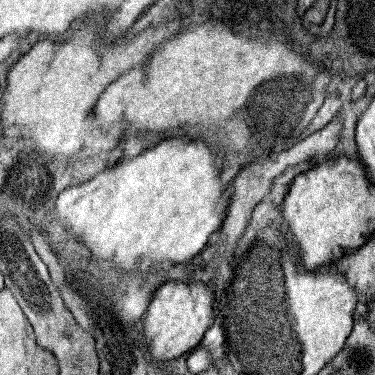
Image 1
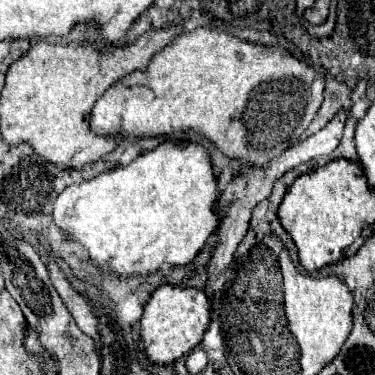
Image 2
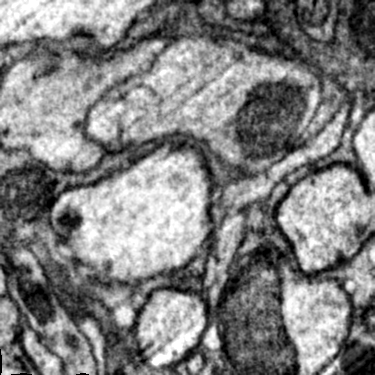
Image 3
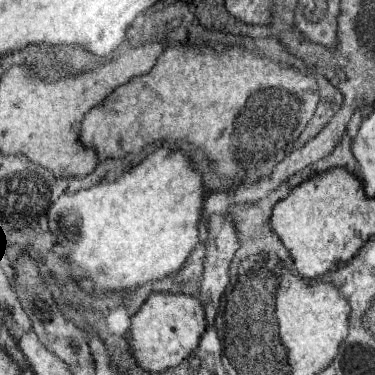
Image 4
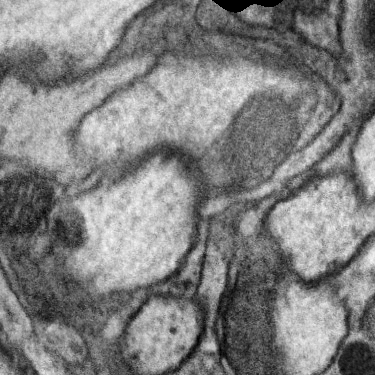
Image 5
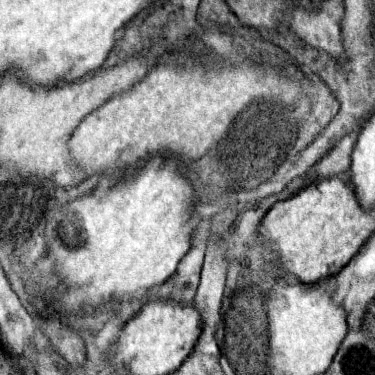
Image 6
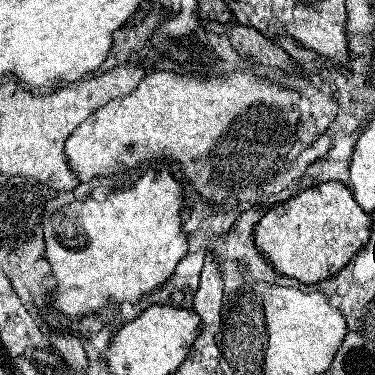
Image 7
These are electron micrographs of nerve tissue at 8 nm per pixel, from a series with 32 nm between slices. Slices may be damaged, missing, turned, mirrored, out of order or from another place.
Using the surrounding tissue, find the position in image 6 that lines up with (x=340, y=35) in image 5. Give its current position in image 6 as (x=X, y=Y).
(x=340, y=35)

